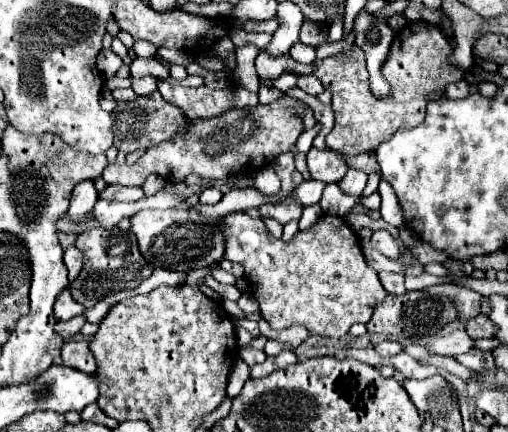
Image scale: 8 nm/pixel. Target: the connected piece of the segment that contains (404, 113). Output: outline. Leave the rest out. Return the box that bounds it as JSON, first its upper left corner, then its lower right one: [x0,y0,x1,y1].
[313,20,463,156]

